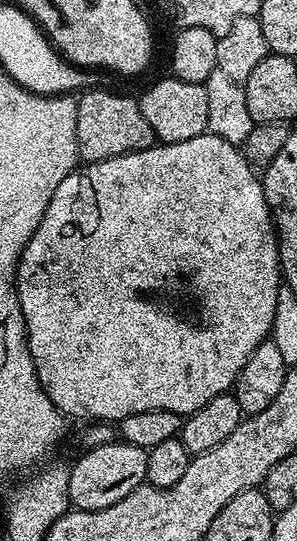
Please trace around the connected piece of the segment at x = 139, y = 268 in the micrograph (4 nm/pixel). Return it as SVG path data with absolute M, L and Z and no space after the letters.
M211 134L188 138L188 142L176 142L175 144L158 142L155 143L153 148L129 152L123 156L101 160L95 164L83 163L81 166L75 167L74 171L68 174L68 178L64 178L64 182L60 182L60 186L56 186L56 194L52 194L52 202L48 202L48 210L44 210L44 214L40 218L40 226L36 226L32 238L24 246L22 257L18 259L17 266L18 301L26 323L28 350L32 354L32 362L36 366L40 386L44 390L44 394L48 394L51 402L62 411L63 416L67 418L75 416L78 420L86 420L85 422L121 422L132 414L144 414L148 410L168 410L172 414L185 418L192 415L196 410L200 410L200 406L212 402L212 398L216 398L221 392L230 392L234 383L238 381L240 370L244 370L244 366L252 358L254 351L269 337L270 327L276 314L276 298L280 287L278 237L274 230L274 222L270 219L270 207L264 198L261 179L256 175L250 161L235 145L229 144L222 137Z

